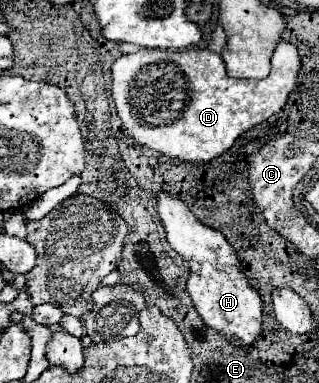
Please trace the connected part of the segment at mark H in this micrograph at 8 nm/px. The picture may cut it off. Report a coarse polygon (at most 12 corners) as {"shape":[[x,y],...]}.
{"shape":[[157,195],[205,325],[255,345],[263,303],[223,233]]}

